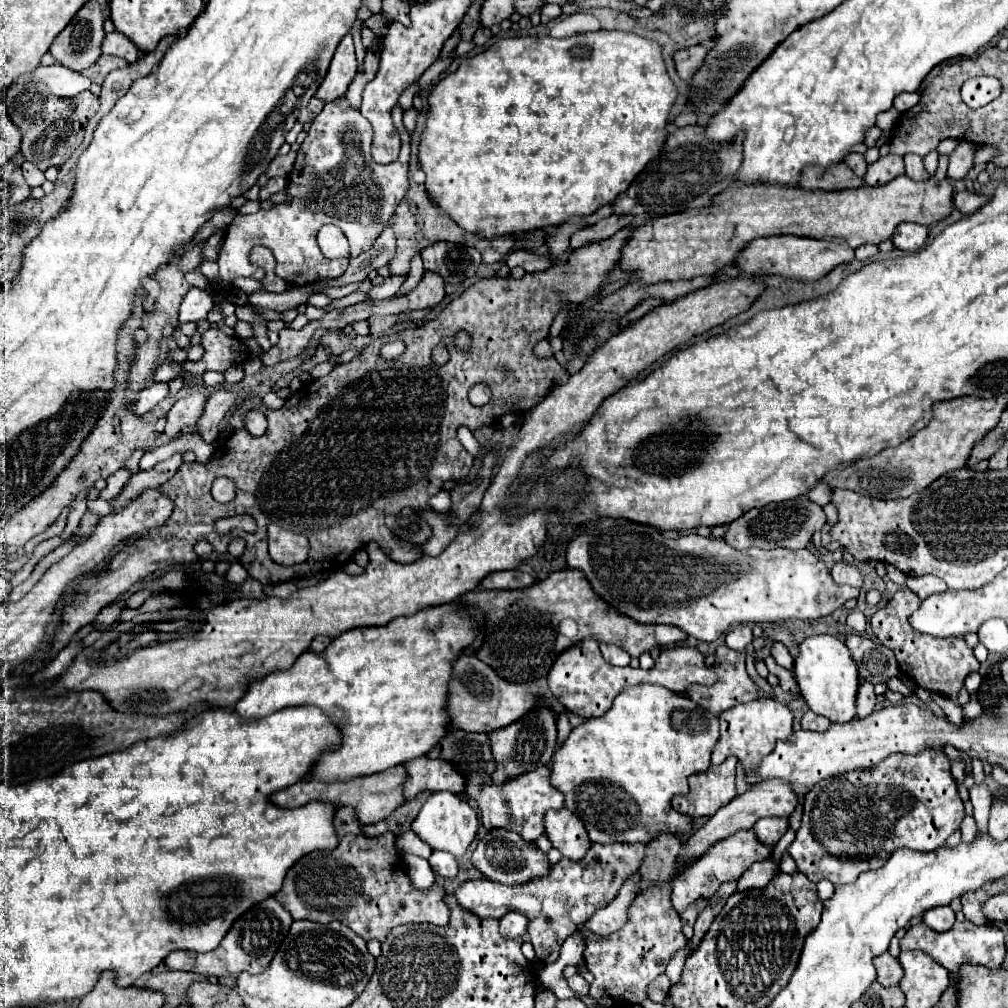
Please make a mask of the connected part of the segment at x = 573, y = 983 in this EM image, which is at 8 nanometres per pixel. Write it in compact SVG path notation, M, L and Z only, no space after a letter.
M576 973L576 975L572 975L570 979L568 979L568 985L570 985L570 989L572 991L576 991L578 995L588 995L588 983L586 983L586 979L580 975L580 973Z

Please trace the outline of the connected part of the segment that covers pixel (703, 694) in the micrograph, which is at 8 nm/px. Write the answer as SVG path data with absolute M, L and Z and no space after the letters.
M720 645L715 652L715 662L713 664L714 671L718 676L718 683L714 683L712 687L702 687L702 685L696 685L692 689L688 689L688 697L692 697L700 707L720 715L722 711L726 709L732 709L740 703L750 703L750 701L756 701L760 699L758 695L758 689L756 689L756 683L748 677L748 671L746 671L746 651L734 651L726 645Z

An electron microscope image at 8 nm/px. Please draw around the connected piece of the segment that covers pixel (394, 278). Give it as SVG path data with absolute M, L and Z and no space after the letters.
M390 275L388 279L384 279L384 283L372 287L370 299L388 299L388 297L394 297L404 281L406 281L406 275Z

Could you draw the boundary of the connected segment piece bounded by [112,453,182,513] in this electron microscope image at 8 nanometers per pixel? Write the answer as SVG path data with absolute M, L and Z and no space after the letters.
M174 453L170 459L160 461L160 463L154 465L152 469L134 473L134 475L128 479L128 483L124 485L124 489L120 491L120 495L114 497L114 501L112 501L112 513L122 511L128 503L132 503L132 497L138 497L142 491L146 491L146 489L156 489L156 487L160 487L162 483L170 481L170 479L174 477L174 473L178 471L180 465L182 465L182 455L180 455L180 453Z

